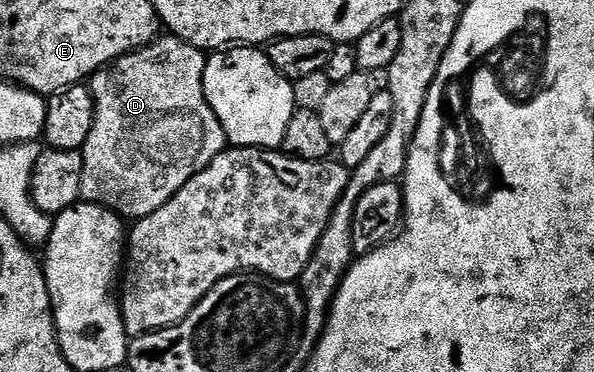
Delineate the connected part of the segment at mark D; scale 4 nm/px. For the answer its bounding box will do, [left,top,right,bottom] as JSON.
[81,34,228,222]

